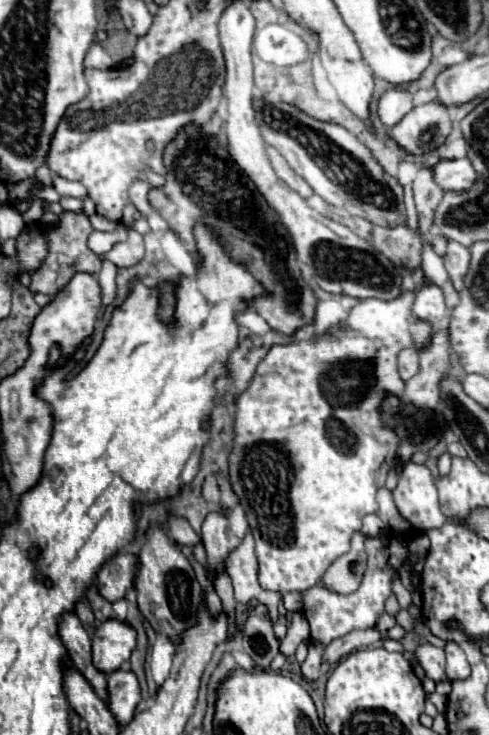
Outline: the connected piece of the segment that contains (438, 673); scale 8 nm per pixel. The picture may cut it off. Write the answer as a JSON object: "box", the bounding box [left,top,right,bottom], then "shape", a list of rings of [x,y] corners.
{"box":[416,644,448,684],"shape":[[[422,644],[418,646],[416,650],[416,658],[420,662],[420,666],[424,668],[426,676],[430,680],[434,680],[436,684],[440,682],[446,682],[448,676],[444,672],[444,664],[446,664],[446,656],[444,656],[444,650],[442,648],[436,648],[432,644]]]}

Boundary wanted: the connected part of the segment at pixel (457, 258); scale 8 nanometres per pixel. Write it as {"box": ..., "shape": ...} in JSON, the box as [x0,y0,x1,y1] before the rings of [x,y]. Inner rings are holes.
{"box":[444,240,470,290],"shape":[[[452,240],[452,242],[448,242],[448,250],[446,250],[444,260],[446,260],[450,280],[454,282],[456,290],[460,290],[462,282],[464,282],[464,274],[466,274],[468,264],[470,264],[470,250]]]}

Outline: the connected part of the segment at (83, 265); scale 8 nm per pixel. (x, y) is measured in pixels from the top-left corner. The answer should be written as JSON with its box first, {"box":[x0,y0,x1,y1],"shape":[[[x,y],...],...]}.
{"box":[30,212,102,296],"shape":[[[64,212],[60,216],[60,224],[54,228],[46,228],[46,240],[50,246],[50,254],[44,260],[44,264],[32,274],[32,282],[30,282],[30,292],[42,292],[48,296],[54,296],[58,290],[62,290],[66,286],[66,282],[76,274],[76,272],[90,272],[90,274],[98,274],[102,260],[88,250],[86,240],[88,234],[92,232],[92,224],[84,214],[76,214],[76,212]]]}

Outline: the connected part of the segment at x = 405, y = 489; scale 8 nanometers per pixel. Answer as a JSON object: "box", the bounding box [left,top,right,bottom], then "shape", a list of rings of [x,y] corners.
{"box":[394,462,446,532],"shape":[[[406,462],[394,488],[398,512],[412,524],[414,532],[428,532],[446,522],[438,504],[438,490],[426,464]]]}

